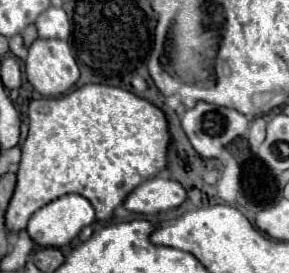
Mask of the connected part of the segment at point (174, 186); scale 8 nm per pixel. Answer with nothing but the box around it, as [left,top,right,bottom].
[125,178,187,214]

